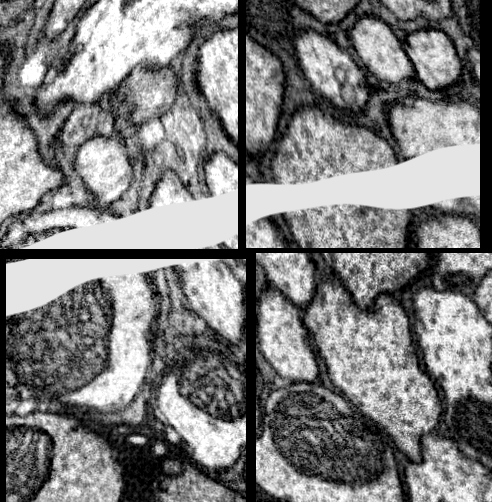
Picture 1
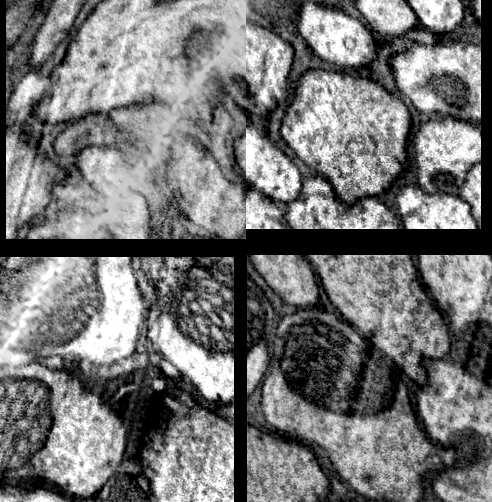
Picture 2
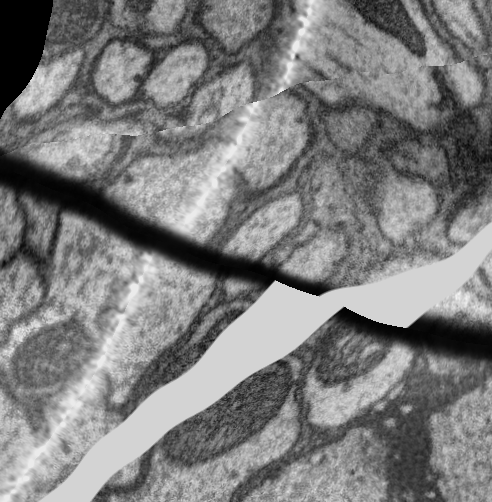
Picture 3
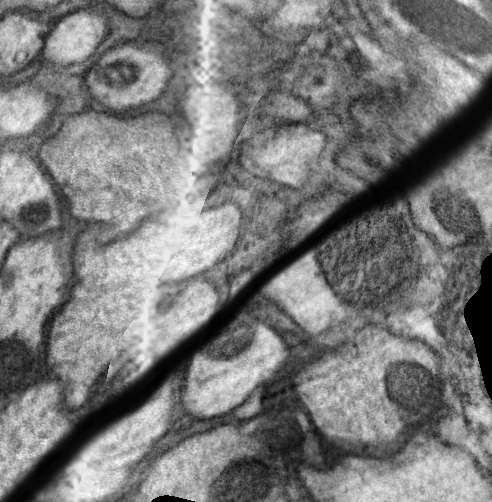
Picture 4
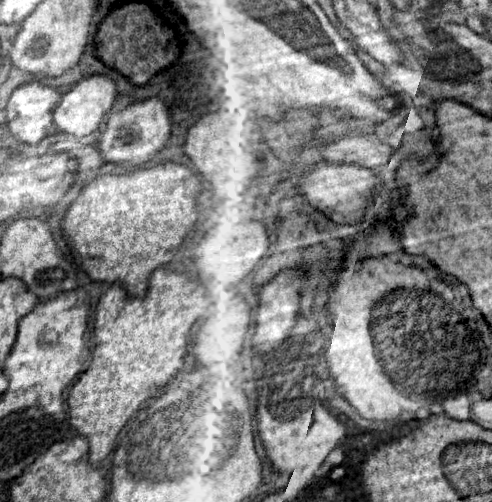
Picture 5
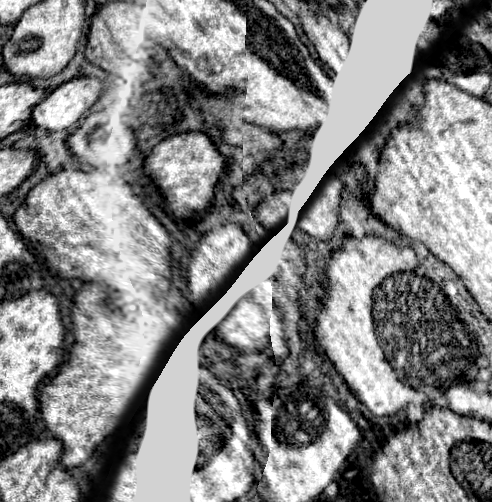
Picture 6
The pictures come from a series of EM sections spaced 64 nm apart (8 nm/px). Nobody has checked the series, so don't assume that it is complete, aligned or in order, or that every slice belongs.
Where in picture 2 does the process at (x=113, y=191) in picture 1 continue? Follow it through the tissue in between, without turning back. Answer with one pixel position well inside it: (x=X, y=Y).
(x=105, y=168)

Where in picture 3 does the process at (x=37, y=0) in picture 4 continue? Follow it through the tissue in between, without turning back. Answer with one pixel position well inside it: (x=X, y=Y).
(x=153, y=0)

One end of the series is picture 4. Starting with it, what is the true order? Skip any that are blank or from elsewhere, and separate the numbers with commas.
4, 6, 5, 3, 1, 2

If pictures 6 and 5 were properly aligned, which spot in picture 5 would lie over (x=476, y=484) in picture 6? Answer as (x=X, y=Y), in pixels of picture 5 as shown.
(x=467, y=481)

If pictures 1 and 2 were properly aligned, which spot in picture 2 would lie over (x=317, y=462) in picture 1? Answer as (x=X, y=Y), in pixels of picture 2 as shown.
(x=332, y=397)

